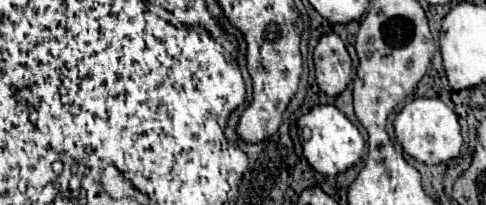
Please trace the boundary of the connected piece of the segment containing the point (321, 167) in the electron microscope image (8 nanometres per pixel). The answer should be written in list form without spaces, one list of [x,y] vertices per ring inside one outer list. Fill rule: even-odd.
[[[326,104],[326,106],[312,108],[306,116],[302,116],[302,124],[312,130],[310,140],[304,140],[302,148],[304,148],[306,160],[310,162],[310,166],[316,172],[320,172],[324,176],[336,176],[360,162],[366,142],[364,142],[362,134],[358,132],[358,128],[336,106]]]

